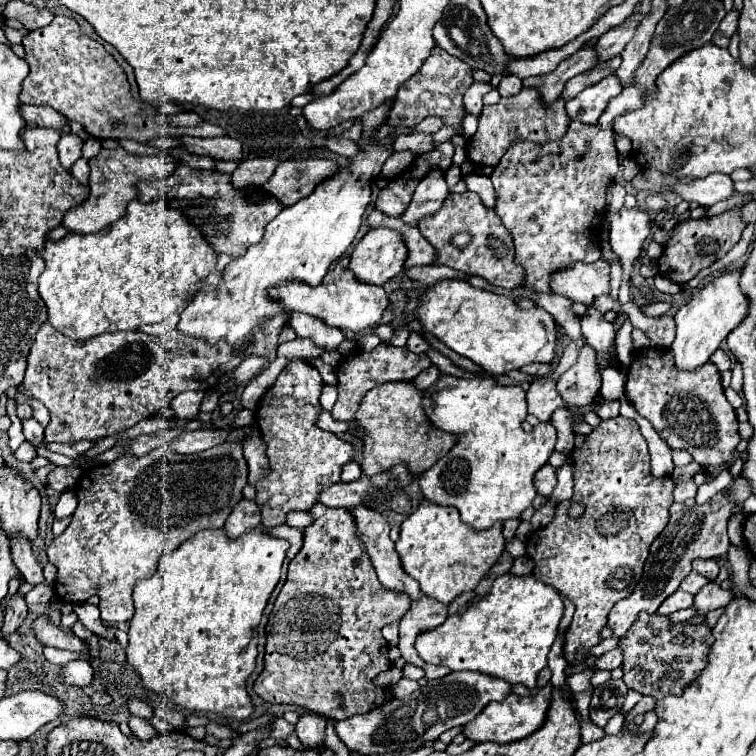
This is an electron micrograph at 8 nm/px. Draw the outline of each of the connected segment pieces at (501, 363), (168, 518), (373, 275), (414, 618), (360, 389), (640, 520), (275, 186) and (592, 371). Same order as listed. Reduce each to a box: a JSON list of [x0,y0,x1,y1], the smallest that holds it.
[[416,281,558,375],[46,441,248,625],[350,227,406,285],[398,595,450,679],[332,345,432,421],[528,417,674,665],[262,159,336,207],[558,345,600,405]]

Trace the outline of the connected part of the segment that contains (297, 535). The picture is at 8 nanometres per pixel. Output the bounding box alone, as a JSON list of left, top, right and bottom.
[268,527,304,559]

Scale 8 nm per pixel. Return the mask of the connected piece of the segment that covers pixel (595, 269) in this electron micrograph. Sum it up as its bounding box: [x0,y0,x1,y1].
[550,259,610,305]

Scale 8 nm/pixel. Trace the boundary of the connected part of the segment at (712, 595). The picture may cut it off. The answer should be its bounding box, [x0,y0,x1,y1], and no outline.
[694,581,734,617]

